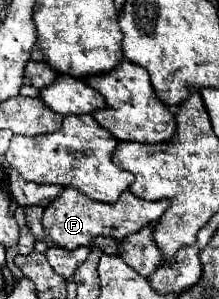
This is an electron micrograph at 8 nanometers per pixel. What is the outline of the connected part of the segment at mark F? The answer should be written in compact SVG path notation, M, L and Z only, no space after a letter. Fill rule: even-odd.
M65 188L63 194L59 198L55 198L43 212L43 228L45 232L53 238L53 242L57 246L63 248L79 248L79 246L91 246L95 236L113 236L117 240L127 238L133 232L139 232L143 226L157 222L163 212L169 208L169 200L157 200L157 202L147 202L141 198L135 198L129 190L123 192L119 196L119 200L115 204L105 204L105 202L97 202L91 200L89 196L85 196L83 192L79 192L77 188Z

